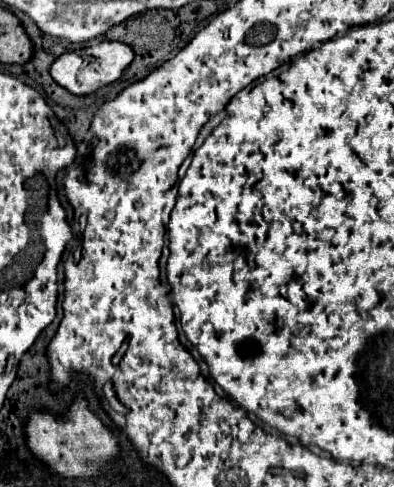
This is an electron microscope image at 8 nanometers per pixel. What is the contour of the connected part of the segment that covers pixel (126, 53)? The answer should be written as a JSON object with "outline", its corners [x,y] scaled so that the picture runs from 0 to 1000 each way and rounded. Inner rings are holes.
{"outline":[[[261,84],[185,109],[165,109],[155,113],[135,133],[129,133],[129,158],[165,179],[170,187],[180,187],[185,195],[231,195],[241,187],[251,187],[256,179],[297,166],[312,146],[332,133],[343,109],[327,92],[302,88],[302,84]]]}

